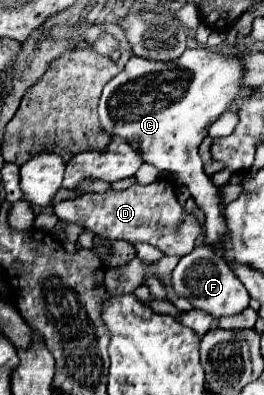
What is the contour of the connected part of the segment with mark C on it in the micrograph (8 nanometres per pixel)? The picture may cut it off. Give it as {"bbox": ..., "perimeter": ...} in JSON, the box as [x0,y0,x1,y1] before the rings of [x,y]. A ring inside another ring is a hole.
{"bbox":[99,48,243,242],"perimeter":[[[197,48],[197,50],[185,50],[181,58],[173,62],[153,62],[139,56],[131,56],[127,66],[103,88],[101,100],[99,100],[99,122],[105,132],[111,136],[125,138],[135,146],[135,150],[141,154],[143,162],[153,164],[157,170],[171,174],[177,184],[189,188],[191,196],[195,198],[195,204],[205,212],[205,228],[207,228],[207,242],[219,242],[227,230],[225,230],[225,218],[221,214],[223,202],[219,196],[219,188],[213,186],[211,178],[203,172],[203,162],[197,154],[197,146],[207,136],[209,124],[221,116],[231,104],[239,98],[241,92],[241,78],[243,78],[243,62],[237,56],[223,56],[213,52],[211,48]],[[181,102],[181,108],[171,108],[173,104]]]}

